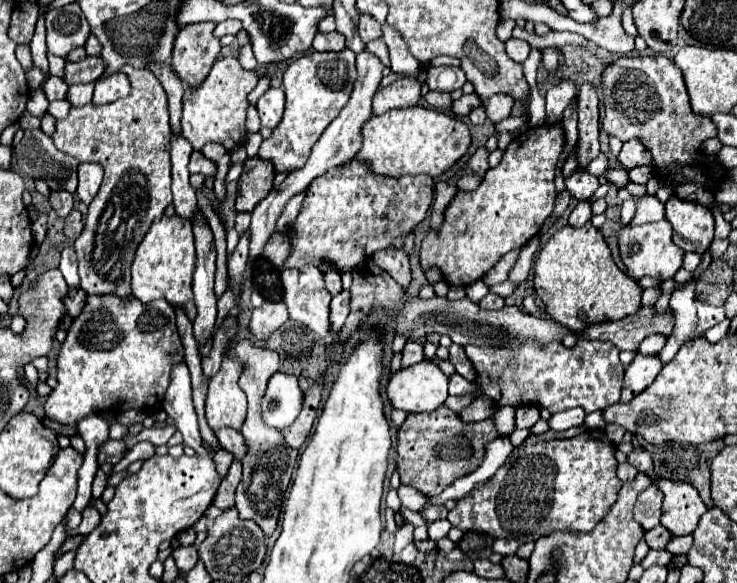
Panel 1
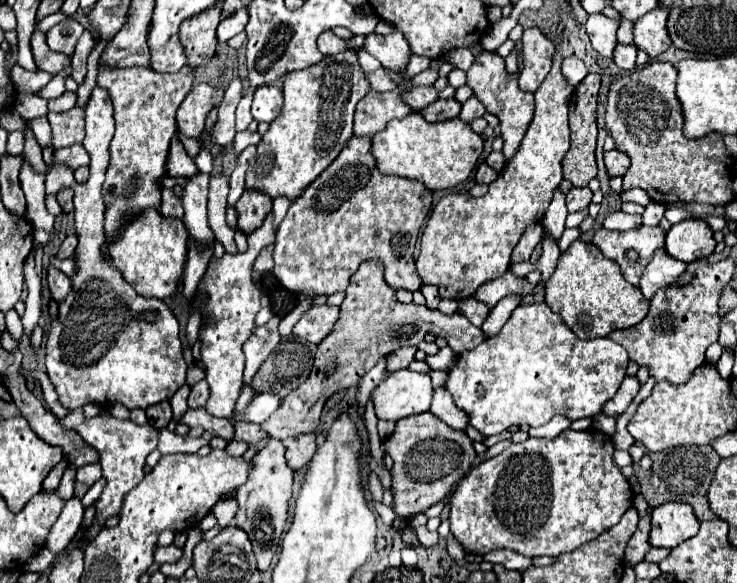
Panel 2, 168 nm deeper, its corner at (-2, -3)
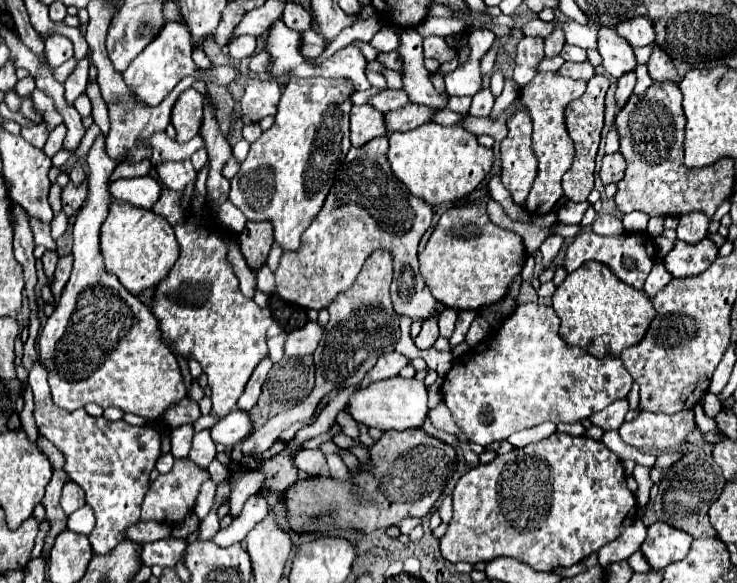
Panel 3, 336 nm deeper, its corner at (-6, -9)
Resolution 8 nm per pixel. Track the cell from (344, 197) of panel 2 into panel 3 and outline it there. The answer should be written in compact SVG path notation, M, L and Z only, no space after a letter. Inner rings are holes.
M386 136L372 140L372 142L364 144L362 148L350 148L350 152L346 154L342 168L338 172L338 178L332 186L328 198L324 200L324 206L320 208L316 218L312 218L310 226L304 230L300 250L296 250L296 254L284 252L280 258L280 264L274 274L276 274L276 292L284 300L290 300L300 306L314 308L314 310L326 308L328 302L334 302L338 294L342 294L344 290L348 290L348 286L352 286L364 260L374 250L384 248L392 254L392 260L394 260L394 282L390 288L394 310L398 314L410 316L412 320L418 320L418 318L426 320L430 316L430 312L444 310L444 306L432 298L432 294L430 294L424 278L420 278L420 270L418 270L418 242L420 242L422 234L430 228L432 206L426 204L422 198L410 194L404 188L404 184L392 174L390 164L386 160L386 152L388 152Z

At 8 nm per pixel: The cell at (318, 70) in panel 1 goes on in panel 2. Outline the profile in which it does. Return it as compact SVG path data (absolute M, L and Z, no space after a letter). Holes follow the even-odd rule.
M354 50L326 56L312 68L288 72L282 86L282 112L270 122L256 156L248 162L244 188L264 192L272 200L278 196L286 196L290 202L300 198L304 188L332 164L352 138L352 116L358 100L362 100L368 90L368 80L364 78Z

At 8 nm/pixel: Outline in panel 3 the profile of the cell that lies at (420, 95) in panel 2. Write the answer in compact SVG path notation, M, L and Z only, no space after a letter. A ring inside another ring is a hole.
M384 90L380 94L376 94L368 104L376 106L378 110L382 110L384 114L390 110L398 110L402 106L406 106L410 102L408 94L404 94L404 90Z

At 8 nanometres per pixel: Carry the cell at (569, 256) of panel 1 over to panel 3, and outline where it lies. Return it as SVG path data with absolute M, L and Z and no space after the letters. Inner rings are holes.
M584 262L568 274L552 296L552 308L562 320L560 336L570 346L578 346L597 358L604 354L620 356L624 348L638 344L656 314L652 300L642 290L620 282L602 262Z

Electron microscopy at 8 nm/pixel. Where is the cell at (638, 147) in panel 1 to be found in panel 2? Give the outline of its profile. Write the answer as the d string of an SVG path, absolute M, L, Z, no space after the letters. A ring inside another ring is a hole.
M610 150L604 152L604 164L608 176L622 176L628 170L628 156L624 156L624 152Z

